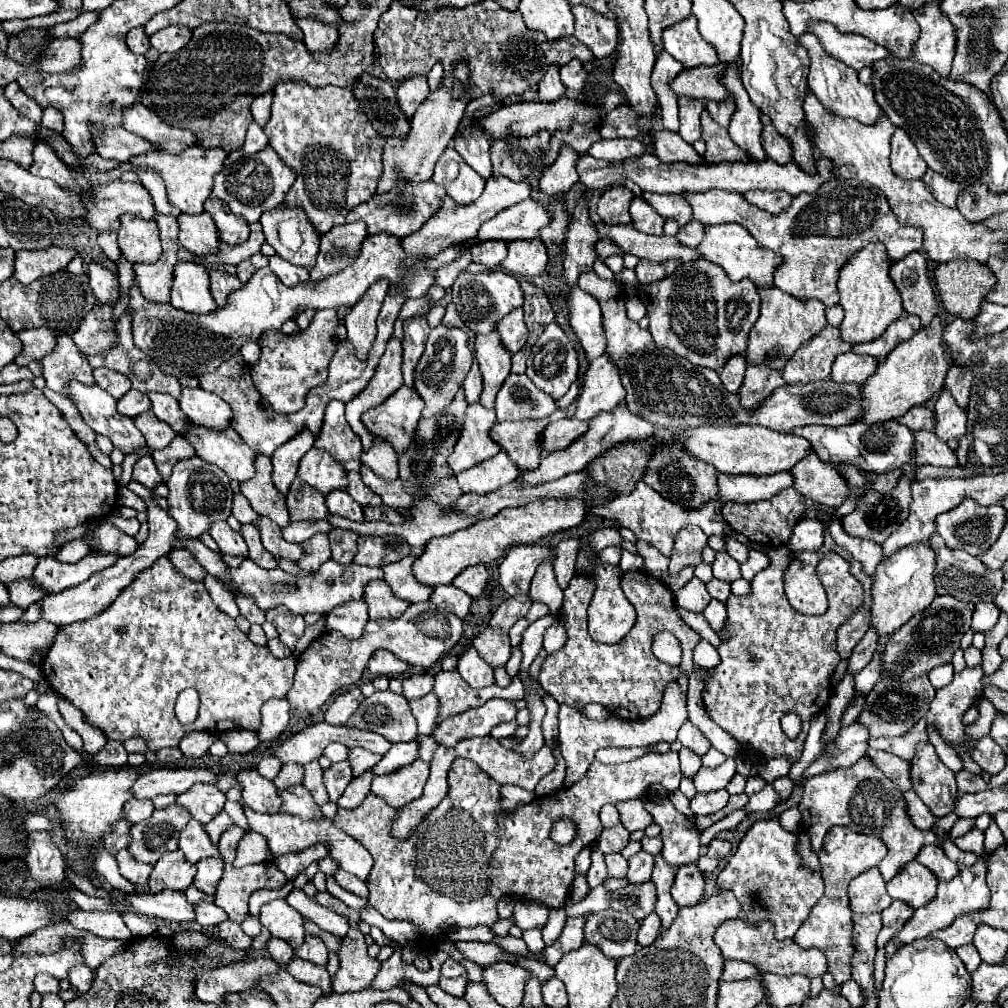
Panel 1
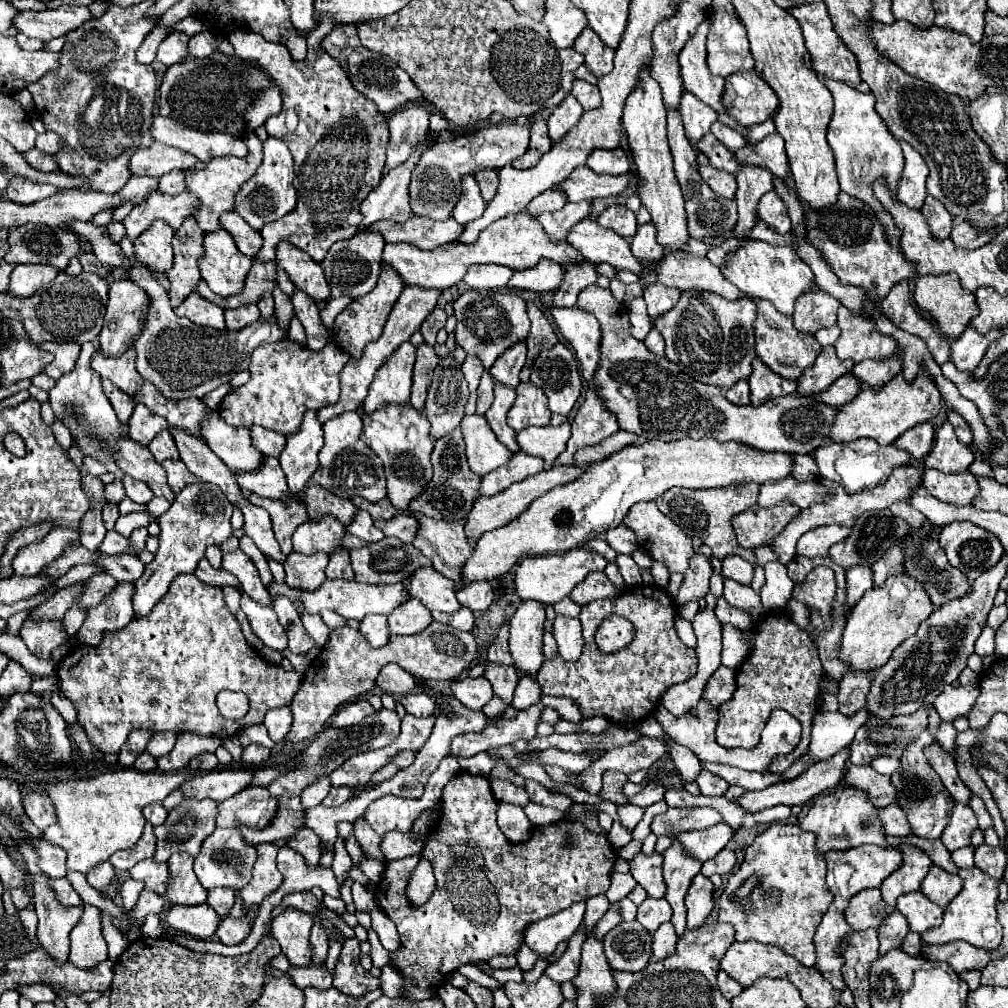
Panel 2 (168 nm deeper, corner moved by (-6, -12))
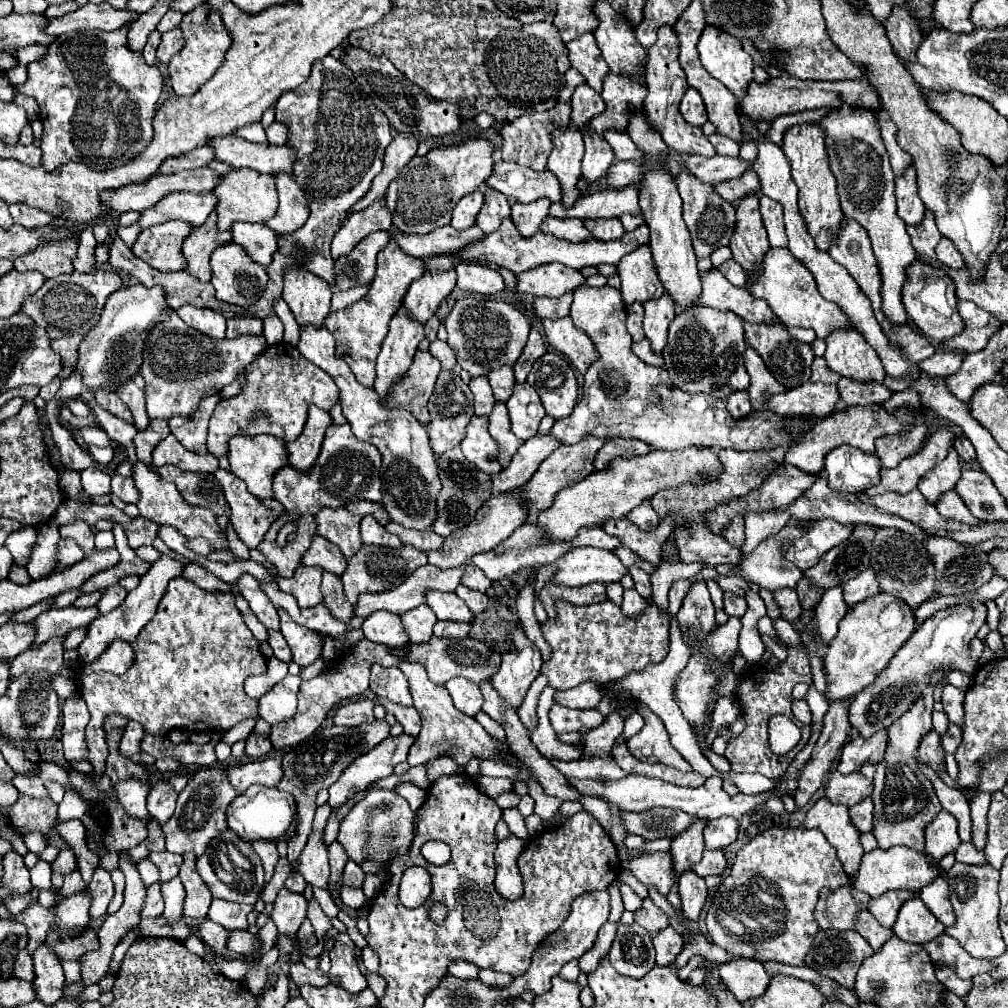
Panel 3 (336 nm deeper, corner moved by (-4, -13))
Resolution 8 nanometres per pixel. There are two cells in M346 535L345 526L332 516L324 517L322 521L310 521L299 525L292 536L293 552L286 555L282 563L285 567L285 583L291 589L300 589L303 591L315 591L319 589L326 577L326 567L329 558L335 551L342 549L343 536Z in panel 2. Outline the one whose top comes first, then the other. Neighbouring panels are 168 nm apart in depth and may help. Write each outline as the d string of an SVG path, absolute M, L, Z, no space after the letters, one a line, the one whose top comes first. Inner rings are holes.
M332 516L316 522L307 520L293 533L293 550L303 555L322 552L332 556L335 551L342 549L342 540L345 535L345 526Z
M293 550L290 555L286 555L286 559L282 563L285 567L285 583L291 589L303 591L319 589L327 580L326 567L329 558L330 556L322 552L303 555Z

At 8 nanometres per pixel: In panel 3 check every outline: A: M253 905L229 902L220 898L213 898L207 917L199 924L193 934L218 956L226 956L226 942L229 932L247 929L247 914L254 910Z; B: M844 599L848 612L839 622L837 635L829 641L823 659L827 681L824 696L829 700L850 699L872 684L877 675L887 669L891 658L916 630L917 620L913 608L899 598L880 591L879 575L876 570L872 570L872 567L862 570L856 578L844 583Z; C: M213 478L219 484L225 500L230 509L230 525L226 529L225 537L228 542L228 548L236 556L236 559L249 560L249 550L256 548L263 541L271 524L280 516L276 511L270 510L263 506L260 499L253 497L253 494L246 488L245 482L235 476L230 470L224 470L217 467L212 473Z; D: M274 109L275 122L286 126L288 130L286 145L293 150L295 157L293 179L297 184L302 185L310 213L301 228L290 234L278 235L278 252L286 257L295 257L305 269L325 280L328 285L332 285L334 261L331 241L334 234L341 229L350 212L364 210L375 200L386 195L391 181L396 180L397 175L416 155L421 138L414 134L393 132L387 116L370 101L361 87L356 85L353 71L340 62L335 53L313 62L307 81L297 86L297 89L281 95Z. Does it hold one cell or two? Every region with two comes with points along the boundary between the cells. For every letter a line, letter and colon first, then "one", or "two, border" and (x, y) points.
A: two, border (207, 917), (219, 923), (230, 930)
B: two, border (880, 591), (864, 599), (848, 607)
C: two, border (230, 525), (236, 535), (250, 548)
D: two, border (394, 132), (390, 142), (384, 148), (380, 171), (372, 180), (367, 192), (350, 211)

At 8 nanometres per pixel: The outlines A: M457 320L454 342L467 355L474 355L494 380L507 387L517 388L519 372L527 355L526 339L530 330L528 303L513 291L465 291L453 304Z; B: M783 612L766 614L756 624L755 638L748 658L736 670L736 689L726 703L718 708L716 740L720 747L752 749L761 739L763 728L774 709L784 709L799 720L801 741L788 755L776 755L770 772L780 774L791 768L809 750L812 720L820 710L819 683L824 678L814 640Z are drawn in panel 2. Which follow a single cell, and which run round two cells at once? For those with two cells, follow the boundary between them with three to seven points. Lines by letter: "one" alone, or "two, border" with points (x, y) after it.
A: two, border (525, 342), (520, 341), (513, 344), (492, 364), (489, 370)
B: one

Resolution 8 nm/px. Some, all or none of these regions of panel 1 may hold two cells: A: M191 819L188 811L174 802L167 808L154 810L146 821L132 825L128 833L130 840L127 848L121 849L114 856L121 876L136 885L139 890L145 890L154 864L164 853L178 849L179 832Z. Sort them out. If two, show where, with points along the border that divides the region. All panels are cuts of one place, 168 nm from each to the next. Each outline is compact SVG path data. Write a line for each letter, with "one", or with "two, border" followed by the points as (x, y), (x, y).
A: two, border (126, 848), (135, 859), (153, 865)

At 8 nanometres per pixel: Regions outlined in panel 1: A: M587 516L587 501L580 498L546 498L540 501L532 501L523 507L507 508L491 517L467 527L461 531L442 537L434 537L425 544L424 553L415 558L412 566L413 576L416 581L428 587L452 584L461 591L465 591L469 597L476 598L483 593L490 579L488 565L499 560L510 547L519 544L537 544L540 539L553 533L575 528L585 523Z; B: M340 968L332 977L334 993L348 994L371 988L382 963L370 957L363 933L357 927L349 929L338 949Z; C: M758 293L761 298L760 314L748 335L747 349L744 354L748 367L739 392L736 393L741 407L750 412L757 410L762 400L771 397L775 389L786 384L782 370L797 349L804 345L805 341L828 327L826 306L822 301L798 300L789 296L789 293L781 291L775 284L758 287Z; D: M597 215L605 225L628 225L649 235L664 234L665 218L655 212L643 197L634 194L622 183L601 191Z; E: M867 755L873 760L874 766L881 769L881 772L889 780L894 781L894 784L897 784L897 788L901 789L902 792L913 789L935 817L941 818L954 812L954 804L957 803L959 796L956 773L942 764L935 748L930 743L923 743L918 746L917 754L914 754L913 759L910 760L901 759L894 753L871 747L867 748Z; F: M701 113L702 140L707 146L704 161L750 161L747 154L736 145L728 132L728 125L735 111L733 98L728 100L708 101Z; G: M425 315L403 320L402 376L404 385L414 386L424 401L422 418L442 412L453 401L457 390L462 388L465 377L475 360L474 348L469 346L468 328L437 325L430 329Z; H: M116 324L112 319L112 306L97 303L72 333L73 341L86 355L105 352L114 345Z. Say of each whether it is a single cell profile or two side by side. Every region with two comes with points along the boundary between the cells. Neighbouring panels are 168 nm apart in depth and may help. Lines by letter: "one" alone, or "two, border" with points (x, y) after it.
A: two, border (487, 565), (485, 563), (470, 564), (452, 583)
B: one
C: two, border (748, 366), (764, 364), (781, 372)
D: two, border (634, 196), (628, 207), (632, 223)
E: two, border (910, 760), (909, 779), (913, 788)
F: two, border (705, 110), (717, 123), (727, 128)
G: two, border (430, 329), (424, 349), (413, 369), (414, 385)
H: one

